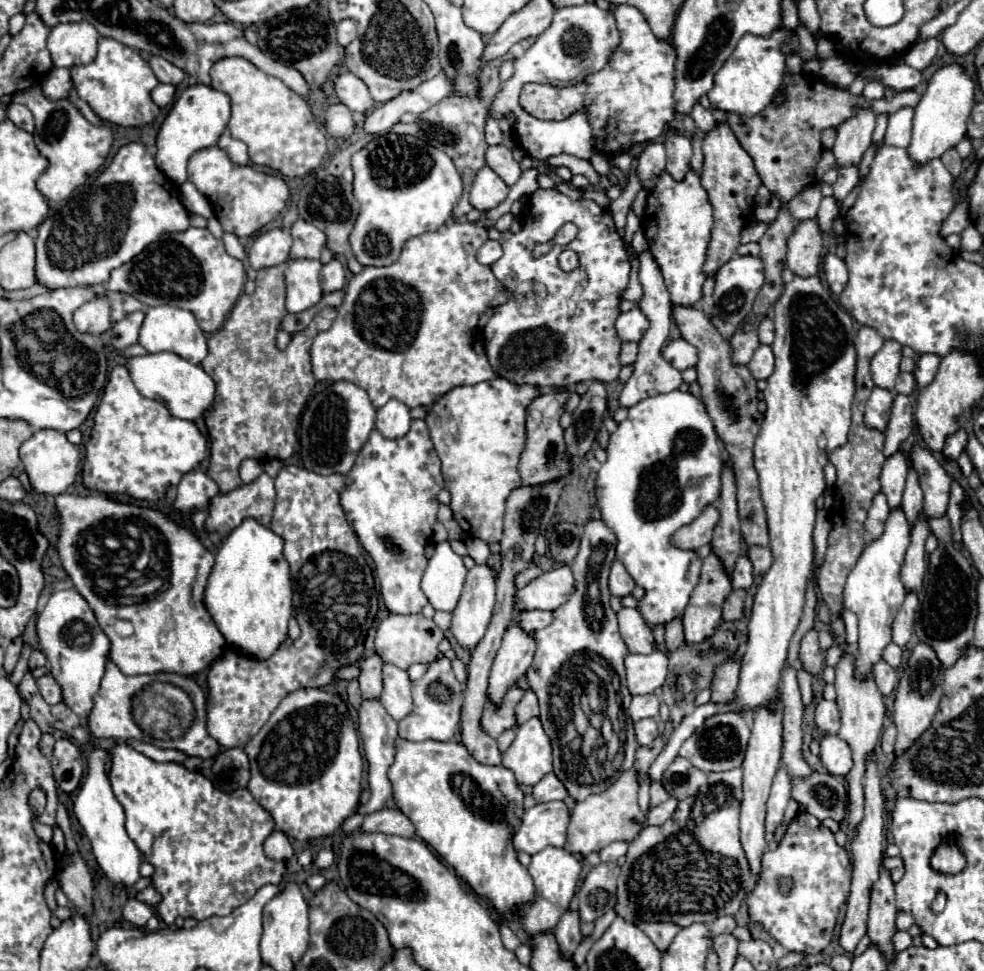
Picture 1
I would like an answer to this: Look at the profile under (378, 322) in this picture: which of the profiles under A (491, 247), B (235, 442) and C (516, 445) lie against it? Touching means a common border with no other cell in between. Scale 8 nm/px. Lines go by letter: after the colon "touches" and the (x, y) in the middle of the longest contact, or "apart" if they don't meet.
A: touches (476, 253)
B: touches (311, 344)
C: touches (461, 385)

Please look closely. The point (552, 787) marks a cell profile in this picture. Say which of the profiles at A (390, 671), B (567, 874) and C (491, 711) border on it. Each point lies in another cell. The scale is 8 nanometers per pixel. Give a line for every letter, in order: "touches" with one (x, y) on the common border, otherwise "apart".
A: apart
B: apart
C: apart

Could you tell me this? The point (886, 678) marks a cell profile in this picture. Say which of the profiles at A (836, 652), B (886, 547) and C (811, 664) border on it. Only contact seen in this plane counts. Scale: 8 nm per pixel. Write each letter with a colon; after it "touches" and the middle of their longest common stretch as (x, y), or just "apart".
A: apart
B: touches (874, 665)
C: apart

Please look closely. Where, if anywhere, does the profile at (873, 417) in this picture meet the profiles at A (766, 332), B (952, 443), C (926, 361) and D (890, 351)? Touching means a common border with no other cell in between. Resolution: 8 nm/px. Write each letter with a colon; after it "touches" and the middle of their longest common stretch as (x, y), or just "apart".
A: apart
B: apart
C: apart
D: touches (883, 387)

